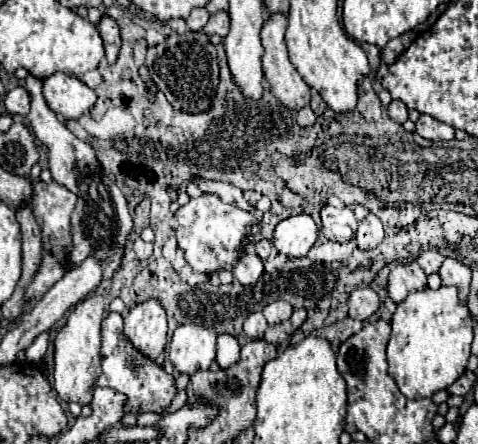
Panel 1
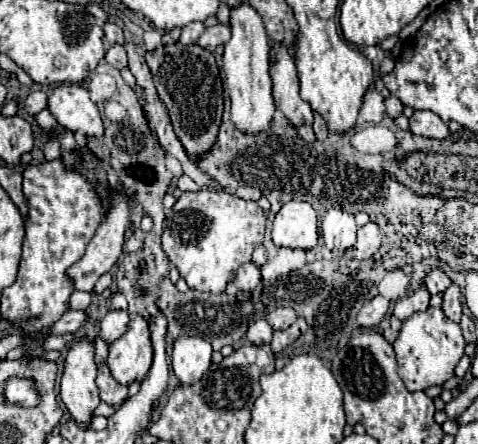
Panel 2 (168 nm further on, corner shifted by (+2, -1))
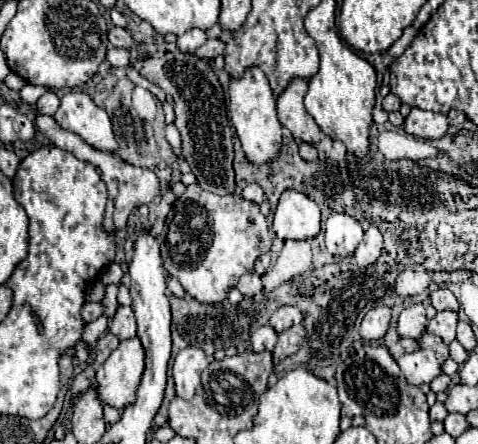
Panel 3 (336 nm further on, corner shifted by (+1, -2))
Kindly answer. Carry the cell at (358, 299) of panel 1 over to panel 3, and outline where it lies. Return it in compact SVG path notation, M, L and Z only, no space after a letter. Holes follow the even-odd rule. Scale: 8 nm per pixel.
M385 306L371 308L361 322L361 338L365 342L381 340L389 330L389 322L391 322L391 310L389 308L385 308Z

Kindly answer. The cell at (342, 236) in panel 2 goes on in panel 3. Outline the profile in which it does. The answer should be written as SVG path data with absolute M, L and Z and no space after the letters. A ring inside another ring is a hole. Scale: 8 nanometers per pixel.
M331 214L325 222L325 246L337 256L351 256L363 238L361 224L347 214Z

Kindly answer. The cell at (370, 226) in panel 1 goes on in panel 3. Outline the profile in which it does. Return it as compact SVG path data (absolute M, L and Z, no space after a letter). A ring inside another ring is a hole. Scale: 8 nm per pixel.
M371 226L365 232L363 240L359 242L359 246L357 246L355 254L353 254L357 266L365 268L365 266L371 266L373 262L377 262L377 258L381 256L381 248L383 248L383 236L377 230L377 226Z

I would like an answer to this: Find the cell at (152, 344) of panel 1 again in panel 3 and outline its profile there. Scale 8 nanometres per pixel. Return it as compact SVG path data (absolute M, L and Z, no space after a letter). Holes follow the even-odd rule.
M139 338L123 340L119 344L119 348L113 350L113 354L97 368L97 396L101 398L103 404L109 404L109 406L117 408L119 412L125 406L133 404L135 392L137 392L137 386L141 382L141 374L143 374L143 368L145 368L143 360L145 360L145 350L143 350Z

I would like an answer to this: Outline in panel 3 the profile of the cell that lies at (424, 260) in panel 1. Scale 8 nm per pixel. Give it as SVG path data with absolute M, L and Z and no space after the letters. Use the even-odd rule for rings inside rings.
M439 288L439 290L431 292L431 304L435 306L437 312L441 312L441 310L459 312L459 302L457 302L457 298L453 296L453 292L447 290L447 288Z

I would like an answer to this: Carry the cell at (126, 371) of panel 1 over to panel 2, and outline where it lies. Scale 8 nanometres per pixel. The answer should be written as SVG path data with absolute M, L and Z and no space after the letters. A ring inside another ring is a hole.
M108 311L108 315L100 323L100 339L112 345L118 337L122 337L124 329L128 329L128 313L126 311Z

